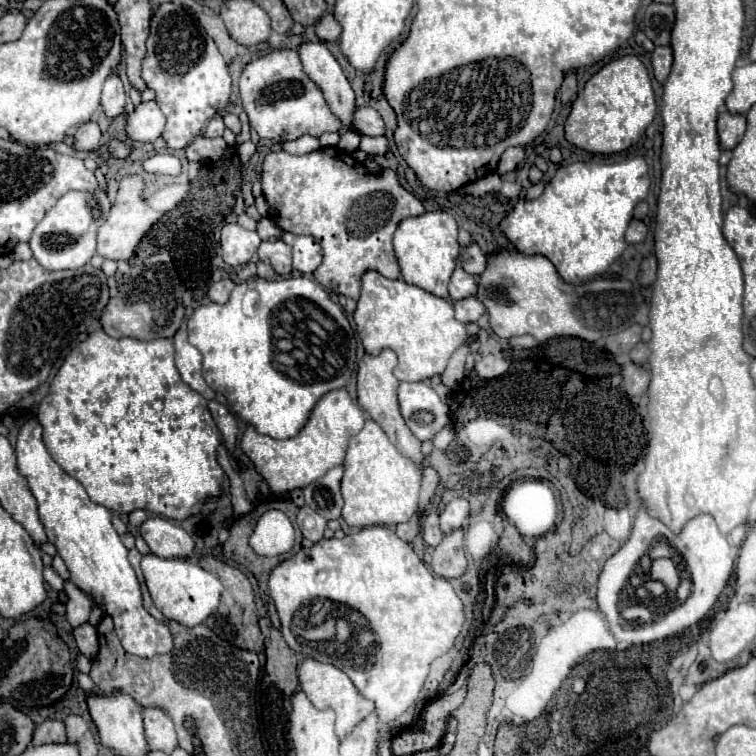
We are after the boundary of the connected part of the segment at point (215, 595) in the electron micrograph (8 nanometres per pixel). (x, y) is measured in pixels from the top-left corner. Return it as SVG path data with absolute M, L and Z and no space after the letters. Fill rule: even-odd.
M154 553L142 557L142 571L154 605L166 619L172 619L184 627L194 627L204 623L218 607L222 595L222 583L208 571L204 571L198 563L190 563L186 559L162 559Z

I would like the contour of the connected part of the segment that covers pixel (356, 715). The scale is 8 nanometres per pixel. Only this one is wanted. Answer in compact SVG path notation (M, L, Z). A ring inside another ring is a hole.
M306 659L300 665L298 679L300 679L302 691L306 693L306 697L312 701L312 705L316 709L334 709L336 711L336 735L340 739L344 739L360 721L364 721L374 711L372 701L364 699L356 691L354 683L348 679L348 675L344 671L340 671L338 667L334 667L334 665L320 663L320 661L314 661L314 659Z

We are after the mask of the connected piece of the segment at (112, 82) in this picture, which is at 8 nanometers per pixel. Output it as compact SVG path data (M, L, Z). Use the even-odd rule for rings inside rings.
M114 71L108 75L108 81L104 83L102 107L104 107L108 117L116 117L124 111L124 103L126 103L126 91L124 91L124 85L122 85L118 71Z

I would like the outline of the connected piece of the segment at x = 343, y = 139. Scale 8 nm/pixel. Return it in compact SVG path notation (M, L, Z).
M348 131L341 135L340 140L337 144L338 149L352 153L359 148L360 136L352 131Z

